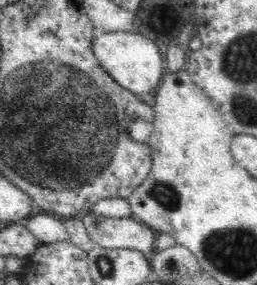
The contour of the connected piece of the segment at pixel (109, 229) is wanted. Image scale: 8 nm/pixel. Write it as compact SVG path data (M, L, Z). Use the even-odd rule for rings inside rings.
M92 210L80 217L91 241L109 249L133 249L150 260L157 234L146 224L130 218L105 218ZM154 244L154 247L153 247Z

